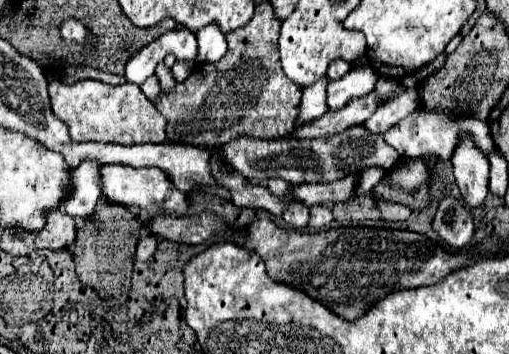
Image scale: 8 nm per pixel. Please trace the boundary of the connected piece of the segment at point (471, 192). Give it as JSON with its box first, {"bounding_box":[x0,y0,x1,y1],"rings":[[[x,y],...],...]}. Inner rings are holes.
{"bounding_box":[451,133,489,207],"rings":[[[463,133],[453,151],[451,161],[453,161],[453,173],[455,173],[463,201],[469,207],[479,207],[489,193],[489,189],[487,189],[487,179],[489,179],[487,155],[481,149],[477,149],[477,145],[469,133]]]}

